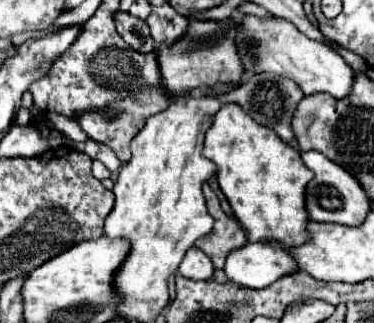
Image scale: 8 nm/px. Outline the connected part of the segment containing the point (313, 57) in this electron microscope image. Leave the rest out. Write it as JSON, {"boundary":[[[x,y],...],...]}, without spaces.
{"boundary":[[[244,16],[244,22],[236,30],[236,48],[246,68],[246,78],[258,72],[274,72],[278,76],[292,78],[306,96],[330,94],[336,100],[350,96],[356,72],[344,62],[344,58],[338,52],[332,52],[330,46],[322,42],[310,40],[308,36],[298,32],[298,28],[288,20],[262,20],[256,16]]]}

